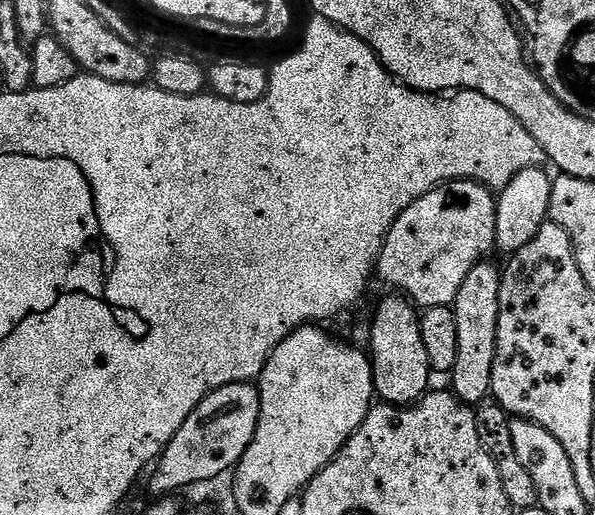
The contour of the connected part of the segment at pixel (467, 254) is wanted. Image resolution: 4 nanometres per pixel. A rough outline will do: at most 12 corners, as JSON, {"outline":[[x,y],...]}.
{"outline":[[450,181],[390,227],[375,276],[452,307],[496,245],[497,198]]}

